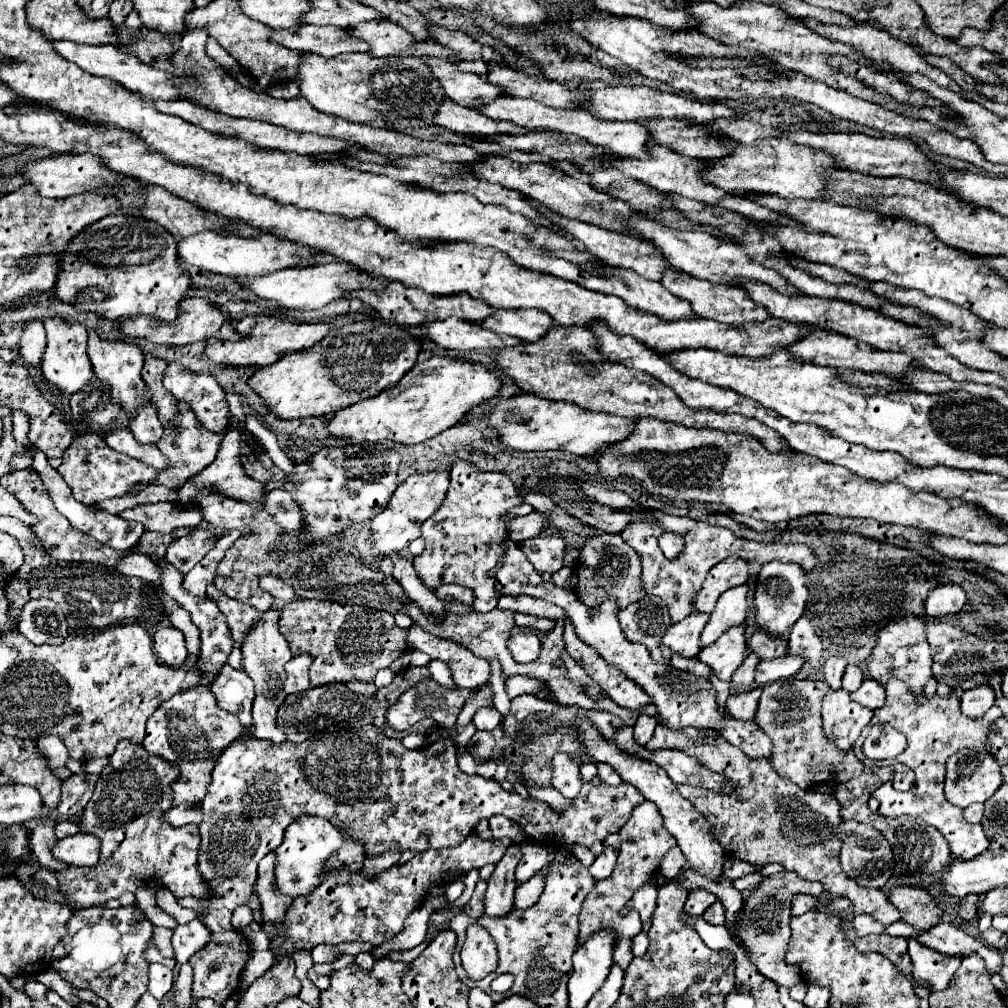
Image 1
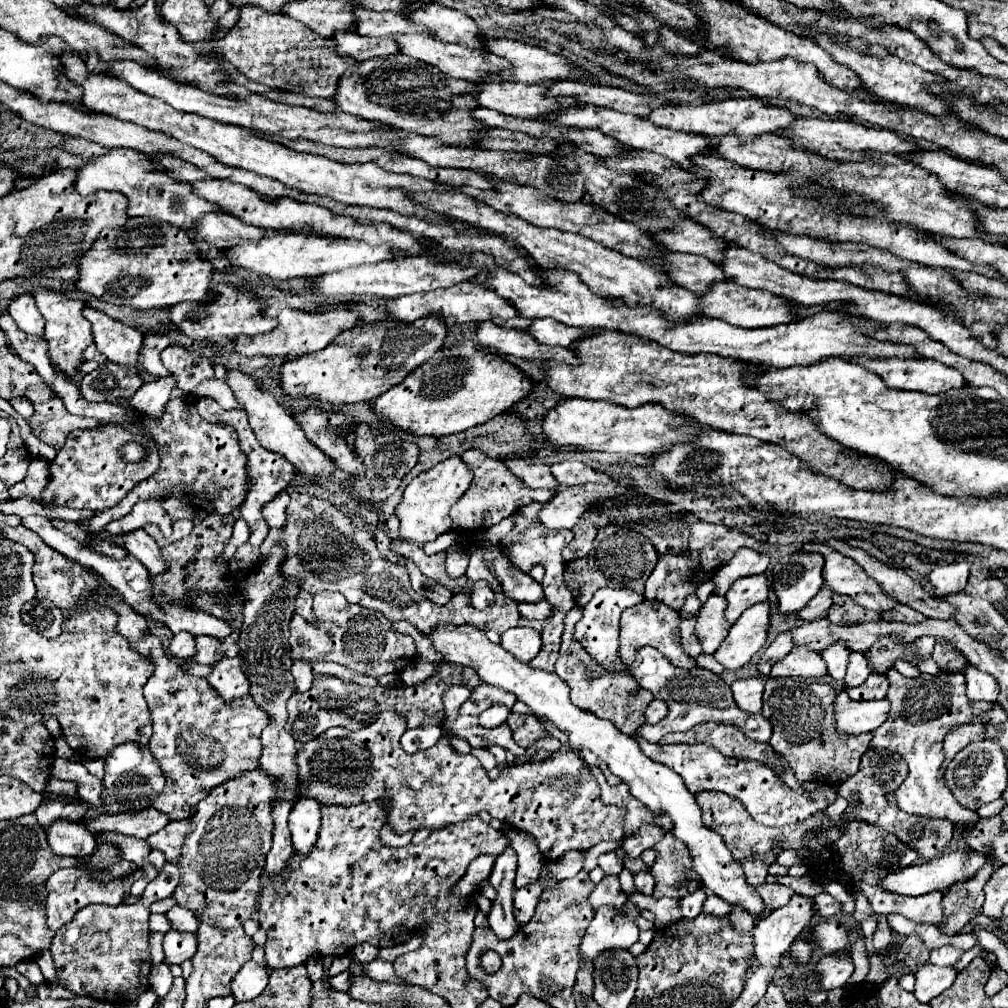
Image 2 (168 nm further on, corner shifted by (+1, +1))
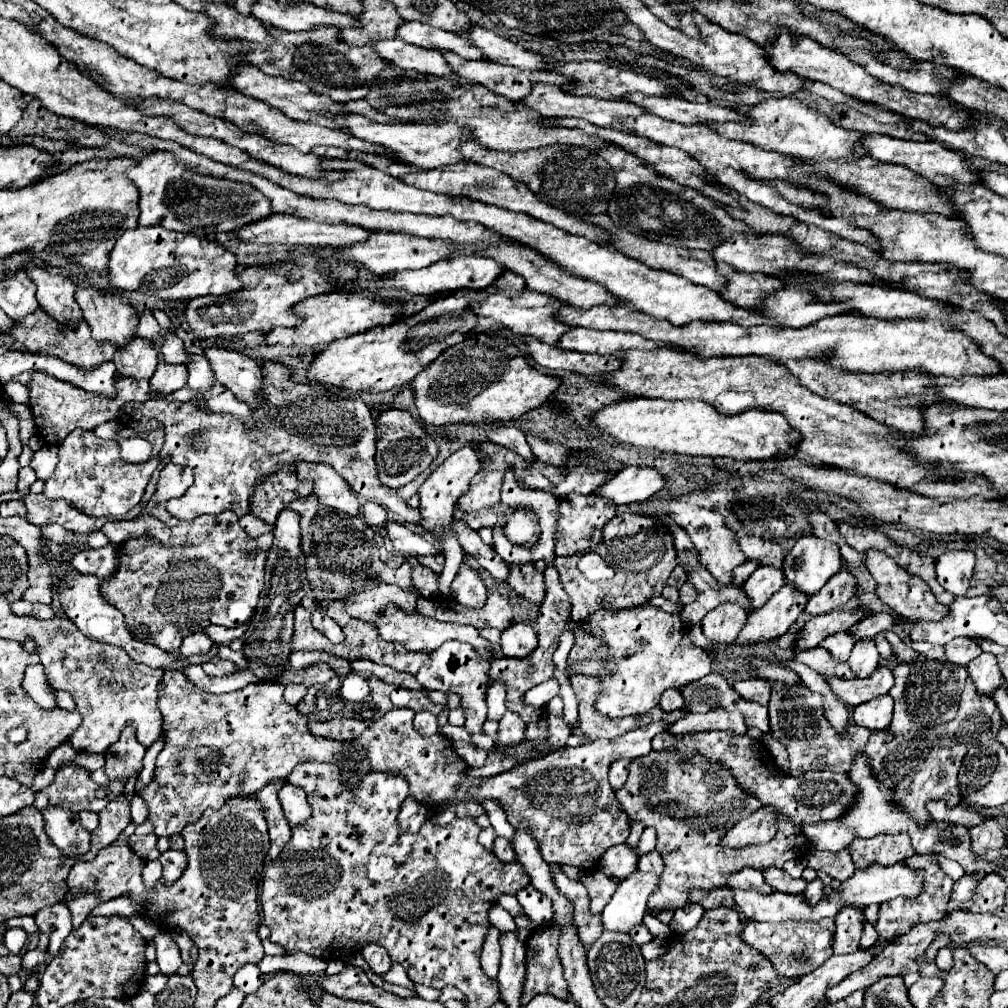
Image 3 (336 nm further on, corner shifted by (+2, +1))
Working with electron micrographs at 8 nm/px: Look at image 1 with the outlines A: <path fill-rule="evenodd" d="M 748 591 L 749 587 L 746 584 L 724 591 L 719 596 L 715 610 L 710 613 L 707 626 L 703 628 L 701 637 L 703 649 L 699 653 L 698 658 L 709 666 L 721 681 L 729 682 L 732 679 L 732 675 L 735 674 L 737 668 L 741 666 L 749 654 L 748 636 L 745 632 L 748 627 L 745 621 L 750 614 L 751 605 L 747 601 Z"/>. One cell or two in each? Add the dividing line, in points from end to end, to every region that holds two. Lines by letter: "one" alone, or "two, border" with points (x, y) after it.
A: two, border (744, 622), (730, 625), (714, 641), (703, 646)

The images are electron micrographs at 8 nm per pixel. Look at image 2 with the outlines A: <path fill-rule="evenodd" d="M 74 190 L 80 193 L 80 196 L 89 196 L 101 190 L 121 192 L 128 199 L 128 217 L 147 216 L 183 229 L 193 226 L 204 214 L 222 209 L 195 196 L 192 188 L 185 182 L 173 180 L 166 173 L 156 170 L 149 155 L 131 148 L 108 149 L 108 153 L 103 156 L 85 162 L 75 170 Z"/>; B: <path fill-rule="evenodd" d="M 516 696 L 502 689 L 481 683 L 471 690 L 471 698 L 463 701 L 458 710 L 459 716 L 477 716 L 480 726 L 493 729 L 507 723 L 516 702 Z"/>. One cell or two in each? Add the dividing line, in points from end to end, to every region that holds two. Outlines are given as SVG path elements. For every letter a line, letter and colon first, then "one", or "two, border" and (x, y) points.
A: one
B: two, border (509, 709), (502, 703), (496, 703), (484, 709), (478, 716)

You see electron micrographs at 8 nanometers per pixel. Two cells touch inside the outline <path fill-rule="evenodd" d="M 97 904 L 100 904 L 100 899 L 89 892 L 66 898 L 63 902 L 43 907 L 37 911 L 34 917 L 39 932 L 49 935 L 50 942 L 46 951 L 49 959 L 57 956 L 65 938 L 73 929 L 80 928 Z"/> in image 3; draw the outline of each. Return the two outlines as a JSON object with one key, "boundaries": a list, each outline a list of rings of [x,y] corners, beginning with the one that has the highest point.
{"boundaries":[[[[81,893],[77,897],[66,898],[64,901],[69,908],[70,916],[72,917],[73,928],[80,928],[81,924],[90,916],[91,910],[100,904],[100,899],[97,895],[89,893]]],[[[64,901],[59,902],[39,909],[34,917],[39,932],[49,935],[50,942],[46,952],[49,959],[53,959],[61,951],[65,938],[74,929],[69,908],[66,907]]]]}

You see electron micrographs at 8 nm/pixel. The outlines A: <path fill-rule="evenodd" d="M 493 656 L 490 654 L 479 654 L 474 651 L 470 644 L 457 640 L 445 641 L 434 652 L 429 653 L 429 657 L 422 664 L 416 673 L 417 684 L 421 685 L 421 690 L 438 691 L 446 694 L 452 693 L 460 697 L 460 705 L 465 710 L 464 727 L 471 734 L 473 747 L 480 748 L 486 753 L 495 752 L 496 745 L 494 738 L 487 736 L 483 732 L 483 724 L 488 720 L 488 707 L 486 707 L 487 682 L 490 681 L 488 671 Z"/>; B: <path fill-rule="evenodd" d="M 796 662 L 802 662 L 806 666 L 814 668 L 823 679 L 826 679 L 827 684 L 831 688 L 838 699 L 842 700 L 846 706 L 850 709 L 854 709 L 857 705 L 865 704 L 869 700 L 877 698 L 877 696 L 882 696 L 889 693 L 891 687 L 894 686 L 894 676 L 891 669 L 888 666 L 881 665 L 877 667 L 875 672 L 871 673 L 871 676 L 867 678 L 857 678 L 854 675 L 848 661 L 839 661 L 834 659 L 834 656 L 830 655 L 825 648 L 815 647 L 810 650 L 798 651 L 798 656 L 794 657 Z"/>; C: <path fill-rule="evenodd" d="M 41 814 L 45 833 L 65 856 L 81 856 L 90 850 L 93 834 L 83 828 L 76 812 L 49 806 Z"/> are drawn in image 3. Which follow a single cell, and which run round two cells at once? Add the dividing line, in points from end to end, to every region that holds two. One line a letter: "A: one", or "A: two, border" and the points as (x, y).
A: one
B: two, border (856, 678), (830, 675), (826, 679)
C: one

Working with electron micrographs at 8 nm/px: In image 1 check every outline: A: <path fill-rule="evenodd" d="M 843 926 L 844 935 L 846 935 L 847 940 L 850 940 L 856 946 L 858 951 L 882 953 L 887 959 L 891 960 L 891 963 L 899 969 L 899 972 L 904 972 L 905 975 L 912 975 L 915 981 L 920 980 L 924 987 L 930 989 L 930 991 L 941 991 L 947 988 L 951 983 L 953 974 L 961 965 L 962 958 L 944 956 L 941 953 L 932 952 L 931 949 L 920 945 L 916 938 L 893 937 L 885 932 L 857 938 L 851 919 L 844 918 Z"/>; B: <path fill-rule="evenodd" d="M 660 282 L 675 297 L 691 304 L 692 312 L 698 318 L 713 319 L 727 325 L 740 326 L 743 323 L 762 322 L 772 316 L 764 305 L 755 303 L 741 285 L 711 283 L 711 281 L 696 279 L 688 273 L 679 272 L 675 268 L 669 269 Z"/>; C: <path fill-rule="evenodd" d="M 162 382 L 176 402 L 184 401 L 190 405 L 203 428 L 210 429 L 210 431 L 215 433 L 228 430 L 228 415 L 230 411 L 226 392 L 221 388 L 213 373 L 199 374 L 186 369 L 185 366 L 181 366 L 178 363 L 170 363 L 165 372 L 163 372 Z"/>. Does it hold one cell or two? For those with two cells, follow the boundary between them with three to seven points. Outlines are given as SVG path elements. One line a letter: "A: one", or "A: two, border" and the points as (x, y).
A: two, border (908, 939), (907, 955), (911, 964), (911, 974)
B: one
C: one

